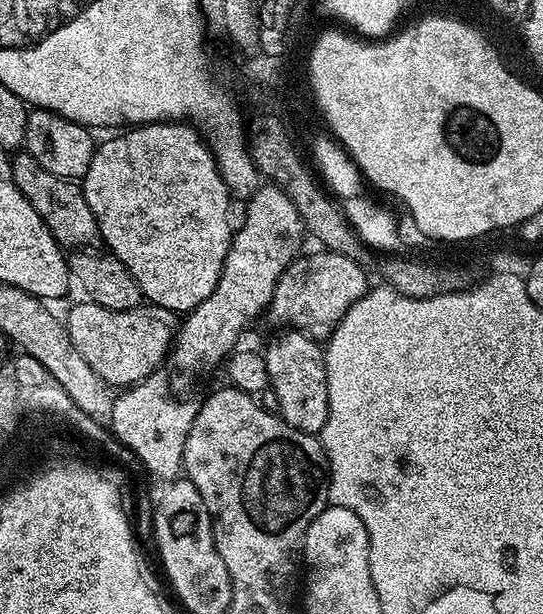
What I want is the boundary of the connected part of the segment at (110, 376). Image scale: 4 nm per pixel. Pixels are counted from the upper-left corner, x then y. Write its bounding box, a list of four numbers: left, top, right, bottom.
[67,300,179,388]

